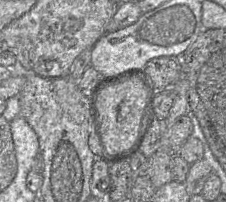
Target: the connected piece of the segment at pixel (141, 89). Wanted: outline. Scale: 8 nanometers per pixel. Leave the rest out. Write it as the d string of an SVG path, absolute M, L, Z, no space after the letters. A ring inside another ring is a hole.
M137 78L102 88L95 96L95 109L98 117L98 129L101 145L109 154L118 154L128 150L135 142L141 124L146 123L144 112L148 90Z

